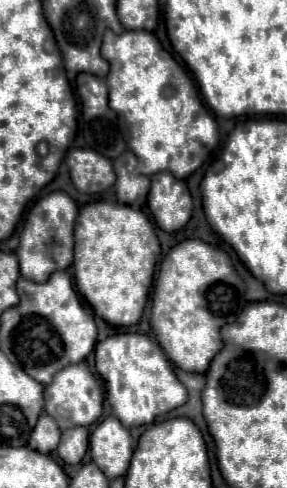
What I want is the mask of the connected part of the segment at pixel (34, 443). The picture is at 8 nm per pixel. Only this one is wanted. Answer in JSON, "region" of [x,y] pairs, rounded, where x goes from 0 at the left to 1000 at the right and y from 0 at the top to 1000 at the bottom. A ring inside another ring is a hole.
{"region":[[[146,846],[105,900],[98,900],[98,916],[125,920],[139,928],[174,928],[195,920],[202,904],[209,904],[209,875],[195,871],[195,863],[181,855],[167,855],[167,846]]]}

